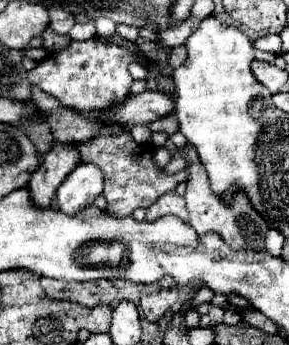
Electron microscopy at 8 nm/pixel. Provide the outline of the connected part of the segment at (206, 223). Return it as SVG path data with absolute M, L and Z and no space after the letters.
M167 141L167 149L173 155L187 157L189 181L187 181L185 201L187 201L187 211L189 211L189 225L197 231L197 235L205 235L205 233L213 231L213 233L219 233L223 237L223 241L235 251L263 251L265 249L265 233L267 233L269 225L265 223L265 219L261 219L261 215L257 215L253 211L253 207L249 207L249 199L245 199L245 195L241 195L241 191L229 191L229 195L225 195L225 199L217 197L211 191L207 171L201 165L197 151L191 145L187 145L185 149L177 149L175 145L171 145Z

